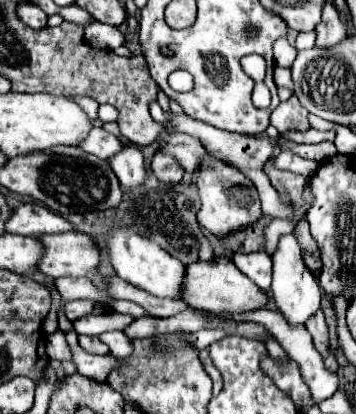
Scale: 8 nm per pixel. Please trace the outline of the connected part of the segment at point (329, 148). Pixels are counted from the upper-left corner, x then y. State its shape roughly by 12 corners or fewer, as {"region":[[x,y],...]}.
{"region":[[332,141],[318,145],[284,143],[284,149],[314,161],[324,161],[336,153]]}

